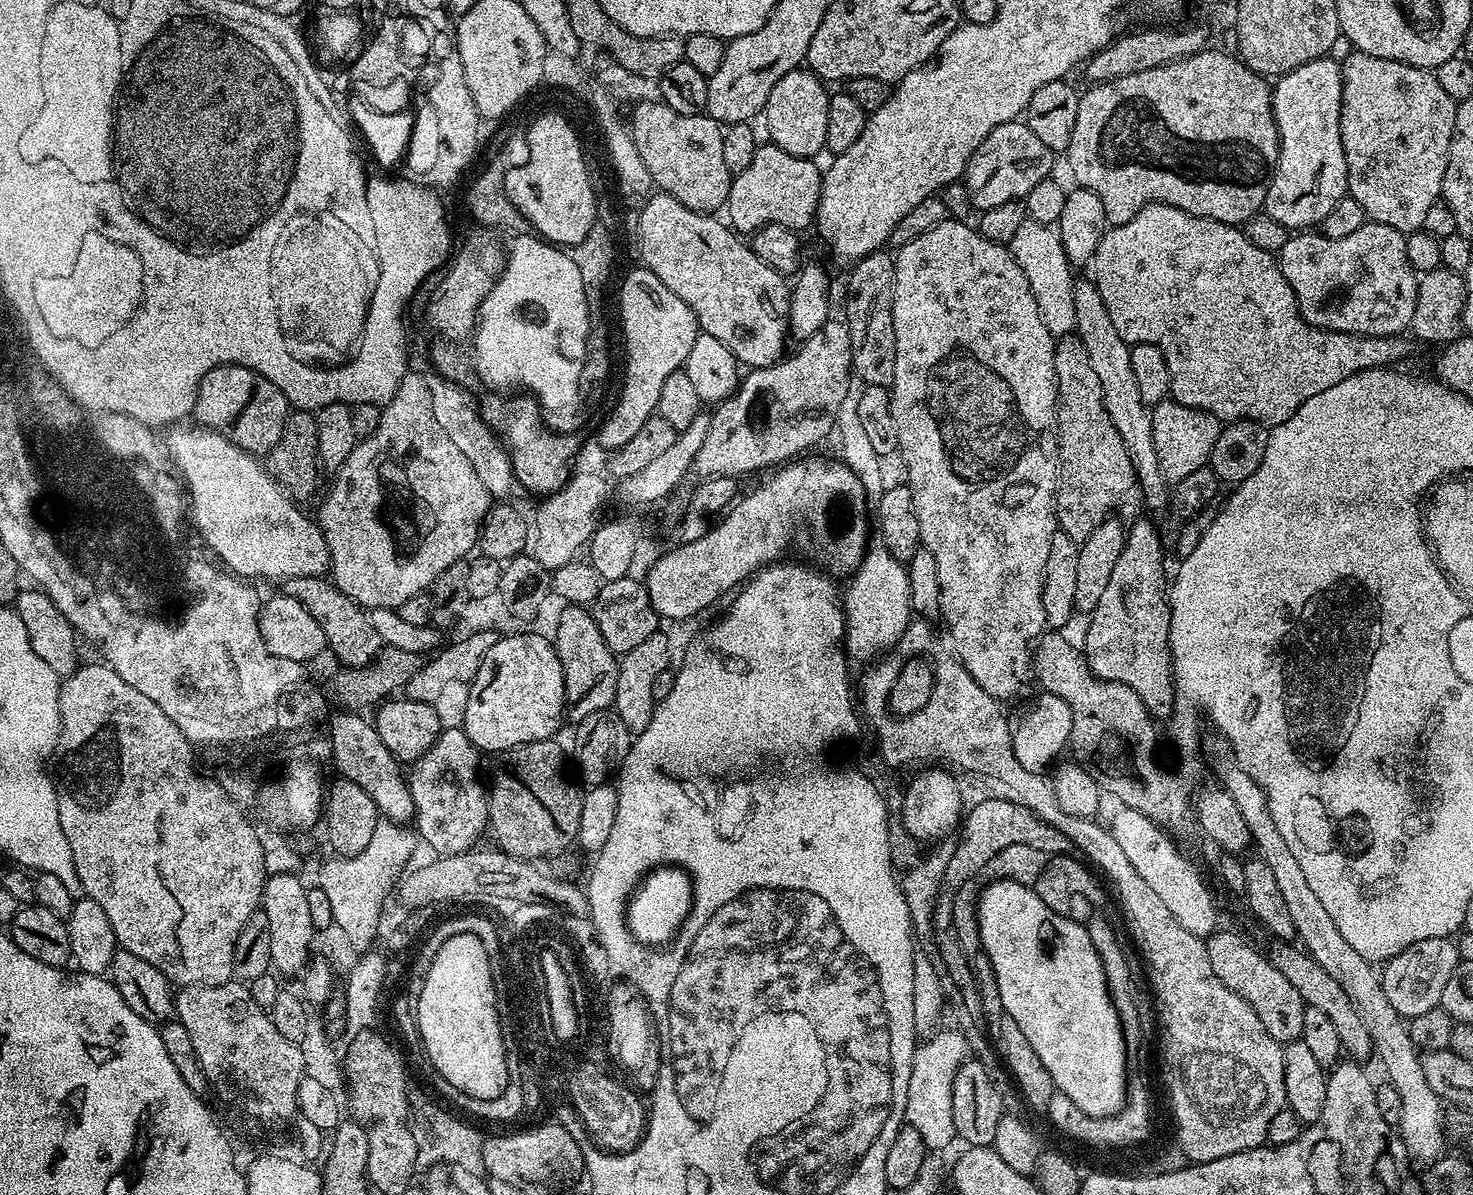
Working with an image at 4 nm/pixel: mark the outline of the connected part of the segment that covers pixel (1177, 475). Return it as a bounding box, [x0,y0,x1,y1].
[1151,398,1221,486]

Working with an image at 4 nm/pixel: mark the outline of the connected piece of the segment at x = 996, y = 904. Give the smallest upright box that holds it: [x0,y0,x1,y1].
[975,879,1129,1116]

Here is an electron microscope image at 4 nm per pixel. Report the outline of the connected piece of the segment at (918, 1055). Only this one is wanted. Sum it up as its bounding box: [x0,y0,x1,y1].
[904,1026,970,1150]

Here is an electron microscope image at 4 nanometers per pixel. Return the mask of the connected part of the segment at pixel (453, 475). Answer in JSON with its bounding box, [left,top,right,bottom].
[318,368,490,610]

